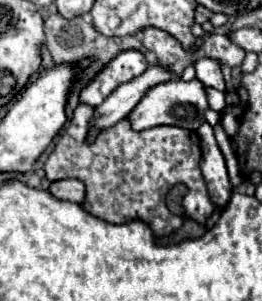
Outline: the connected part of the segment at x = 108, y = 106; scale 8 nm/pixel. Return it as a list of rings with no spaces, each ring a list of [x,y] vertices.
[[[153,64],[145,70],[145,74],[141,74],[133,82],[125,82],[117,90],[113,90],[113,94],[109,94],[109,98],[105,98],[103,104],[93,108],[93,120],[91,120],[91,130],[87,132],[87,144],[93,144],[99,132],[123,120],[129,114],[129,110],[133,110],[133,106],[141,100],[141,94],[149,90],[149,86],[155,86],[157,82],[167,82],[171,78],[173,74],[169,74],[169,70],[161,70],[161,66]]]

